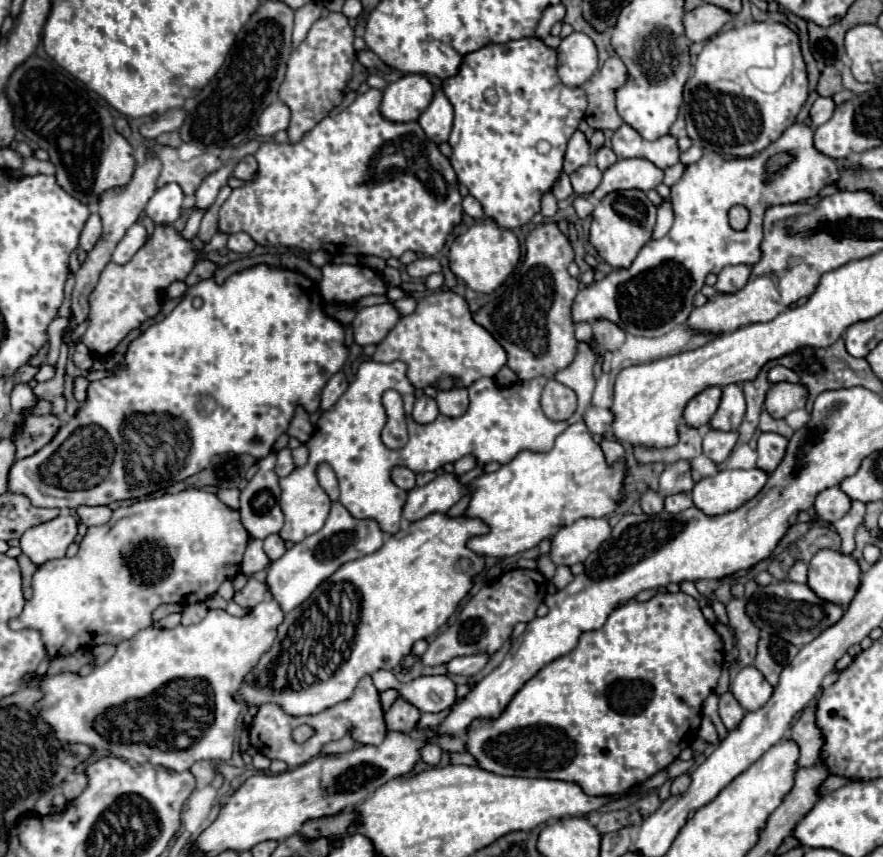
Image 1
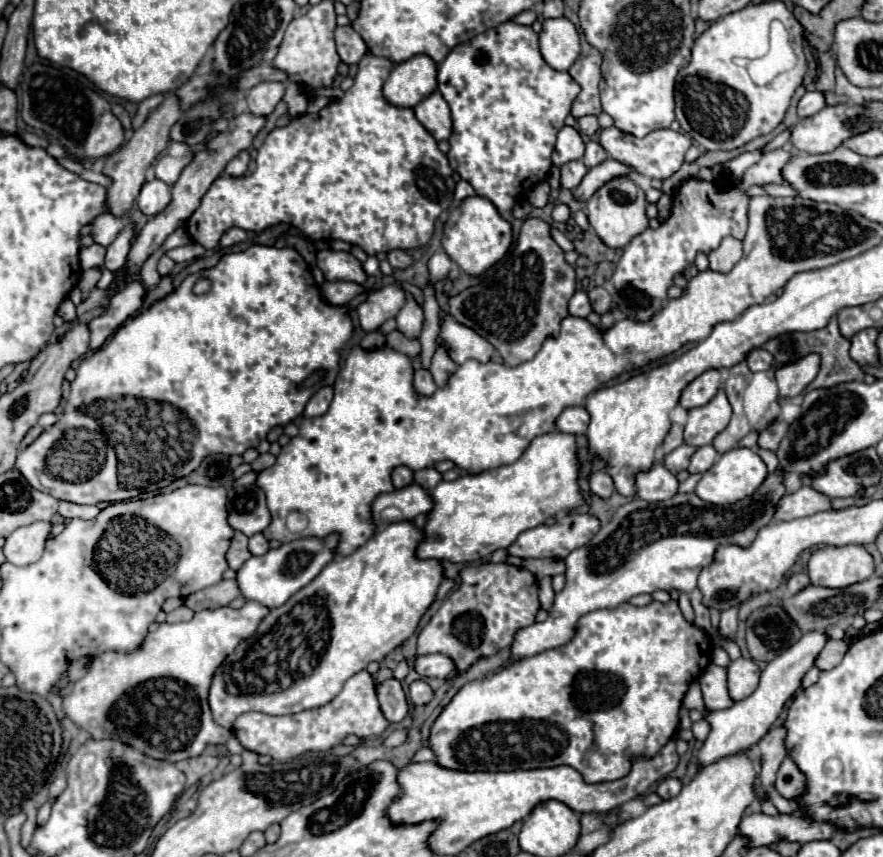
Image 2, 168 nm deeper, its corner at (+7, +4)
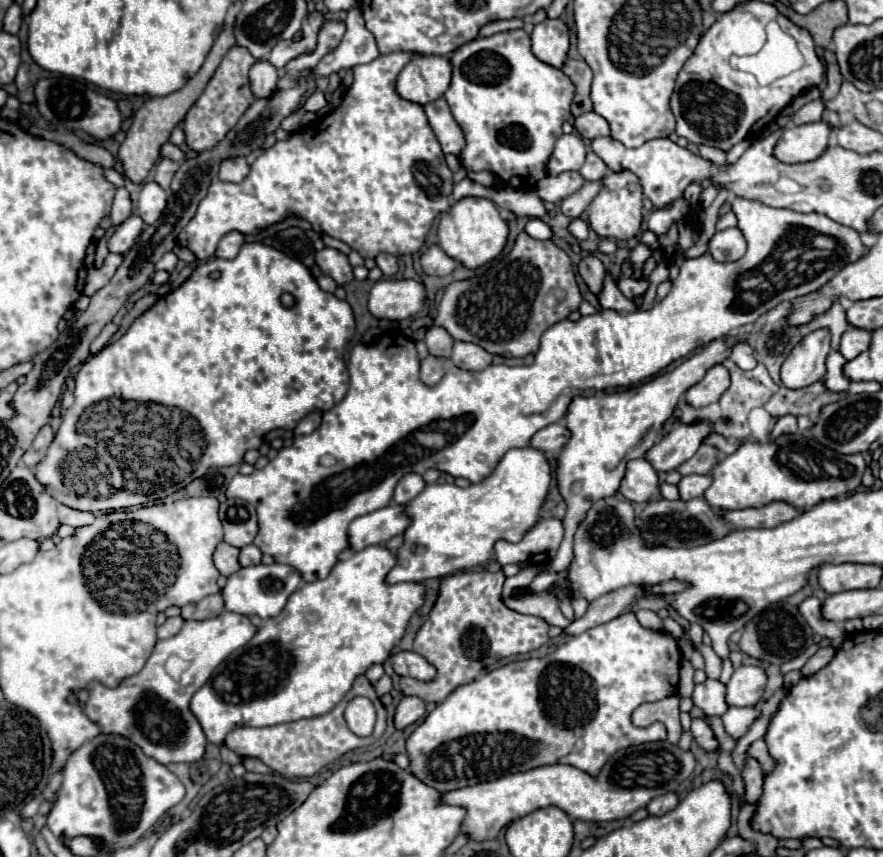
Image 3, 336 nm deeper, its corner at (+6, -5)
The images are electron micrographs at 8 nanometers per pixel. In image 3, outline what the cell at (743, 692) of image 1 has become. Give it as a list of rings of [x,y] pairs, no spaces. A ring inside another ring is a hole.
[[[739,666],[735,668],[731,680],[727,682],[727,704],[729,706],[755,706],[765,692],[767,676],[759,666]]]

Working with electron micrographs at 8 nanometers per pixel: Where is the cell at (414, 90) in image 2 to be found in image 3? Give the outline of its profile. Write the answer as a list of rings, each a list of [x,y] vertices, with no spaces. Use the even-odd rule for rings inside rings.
[[[415,56],[397,76],[397,94],[409,102],[415,104],[429,104],[443,96],[443,92],[449,88],[451,82],[451,64],[449,58],[443,56]]]

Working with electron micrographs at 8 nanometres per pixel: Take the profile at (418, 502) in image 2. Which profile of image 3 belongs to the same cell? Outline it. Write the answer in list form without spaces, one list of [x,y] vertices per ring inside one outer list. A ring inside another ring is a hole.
[[[389,504],[365,516],[359,516],[349,526],[351,550],[359,552],[371,544],[383,544],[389,538],[401,534],[411,524],[411,518],[405,512],[405,506]]]

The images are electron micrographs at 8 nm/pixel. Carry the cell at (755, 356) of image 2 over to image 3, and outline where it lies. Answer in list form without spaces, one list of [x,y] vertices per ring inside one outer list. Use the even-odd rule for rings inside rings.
[[[737,344],[731,352],[731,360],[741,368],[741,370],[751,370],[757,366],[753,348],[749,344]]]

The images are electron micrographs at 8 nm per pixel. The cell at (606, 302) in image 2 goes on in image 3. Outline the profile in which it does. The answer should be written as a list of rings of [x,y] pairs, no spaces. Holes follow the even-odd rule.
[[[587,256],[579,262],[579,274],[585,280],[585,284],[589,286],[589,290],[599,296],[601,288],[603,288],[603,278],[605,278],[605,266],[601,264],[601,260],[597,256]]]

